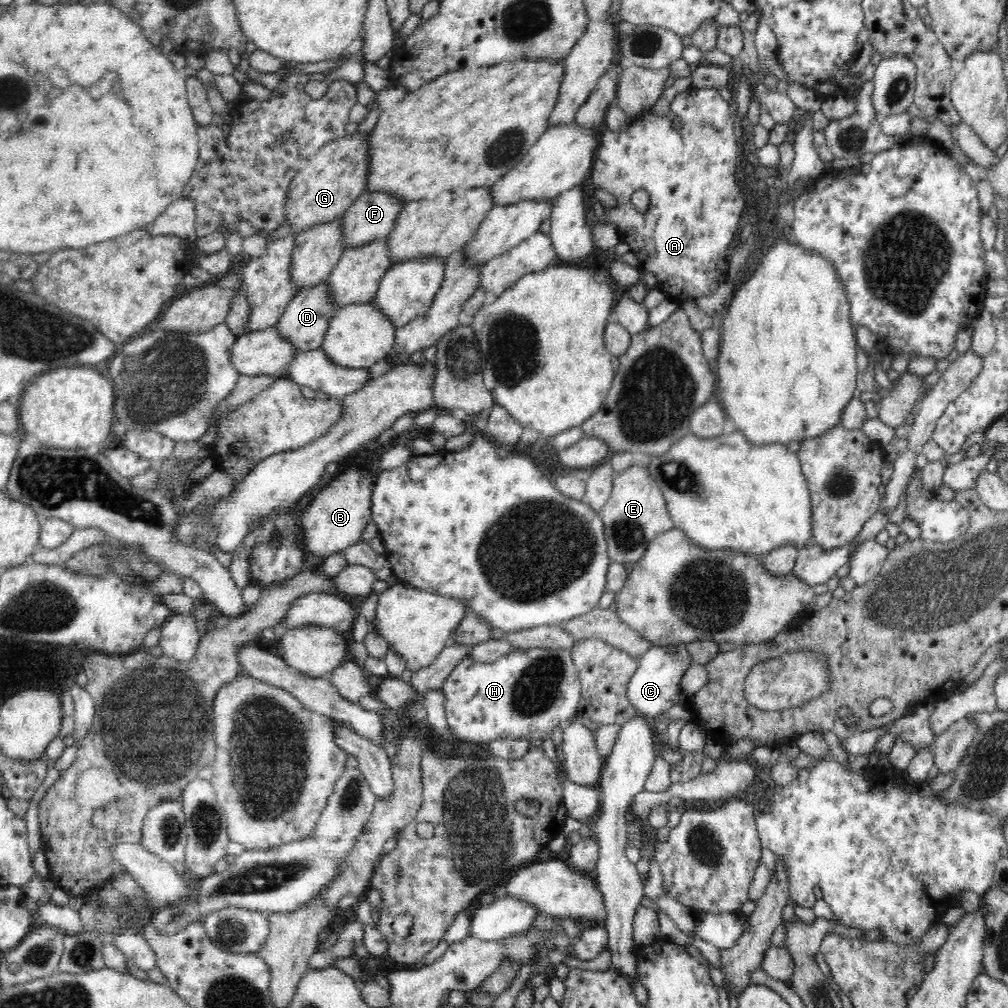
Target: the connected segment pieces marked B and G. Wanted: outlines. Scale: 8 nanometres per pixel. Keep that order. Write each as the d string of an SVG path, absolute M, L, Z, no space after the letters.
M352 466L319 491L298 521L302 527L306 552L324 559L334 553L342 553L345 548L360 541L362 531L371 519L374 485L372 478L362 478L362 470Z
M348 134L321 146L318 154L290 180L285 202L285 224L294 230L292 236L304 232L306 228L312 228L314 224L341 218L350 205L366 191L369 168L368 140L364 134Z

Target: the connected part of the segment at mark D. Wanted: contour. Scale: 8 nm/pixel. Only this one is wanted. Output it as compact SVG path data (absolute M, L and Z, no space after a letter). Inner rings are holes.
M327 280L314 284L311 287L304 287L297 293L297 296L288 304L286 311L279 318L277 324L278 332L290 343L294 344L297 351L305 351L306 349L320 349L328 330L330 320L338 310L333 294L331 294L330 284Z

